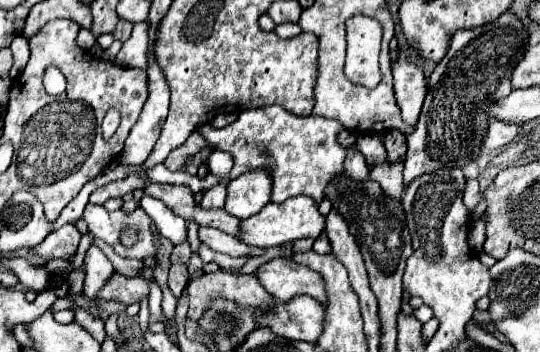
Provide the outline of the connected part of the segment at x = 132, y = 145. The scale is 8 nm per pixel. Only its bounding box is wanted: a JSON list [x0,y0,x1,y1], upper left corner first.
[119,25,169,165]

